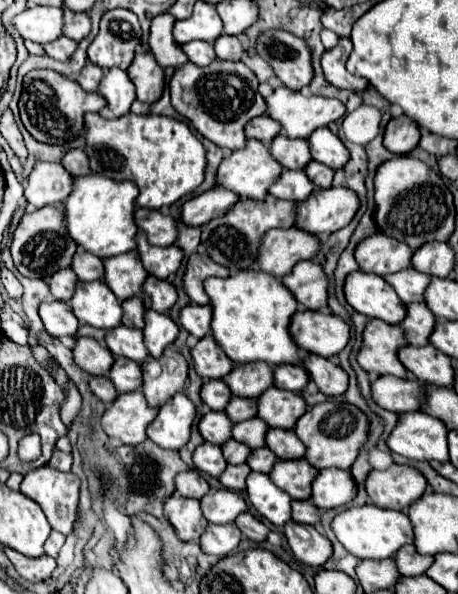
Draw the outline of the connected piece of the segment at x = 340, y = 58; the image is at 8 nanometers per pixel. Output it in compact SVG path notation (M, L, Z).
M340 38L338 46L332 50L326 50L322 56L322 68L326 80L336 86L336 88L346 88L352 92L364 92L368 88L368 80L358 78L354 74L348 74L346 70L346 60L348 54L352 52L352 42L350 38Z

